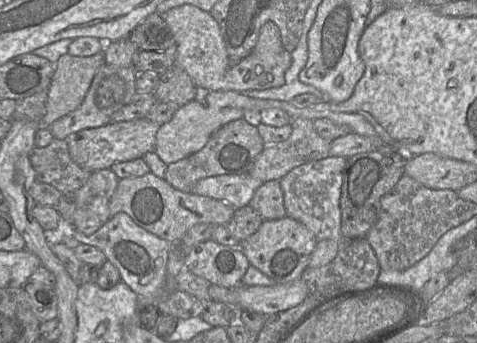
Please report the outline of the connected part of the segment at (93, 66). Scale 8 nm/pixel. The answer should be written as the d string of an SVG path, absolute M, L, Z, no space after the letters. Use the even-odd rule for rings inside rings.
M66 53L58 59L48 88L41 128L48 128L82 104L96 72L103 64L103 53L89 57L77 57Z

